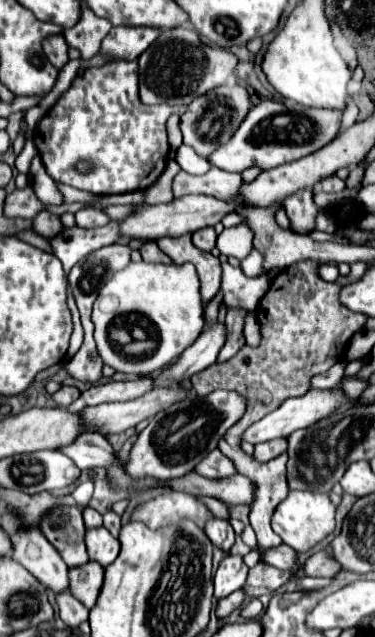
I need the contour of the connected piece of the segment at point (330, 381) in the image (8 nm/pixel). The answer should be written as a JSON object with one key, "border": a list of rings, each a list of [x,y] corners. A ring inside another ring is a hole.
{"border":[[[339,361],[335,363],[335,367],[331,367],[331,371],[323,373],[323,375],[315,375],[315,379],[311,379],[311,387],[315,389],[331,389],[331,387],[337,387],[339,381],[343,379],[343,371],[347,367],[347,361]]]}

